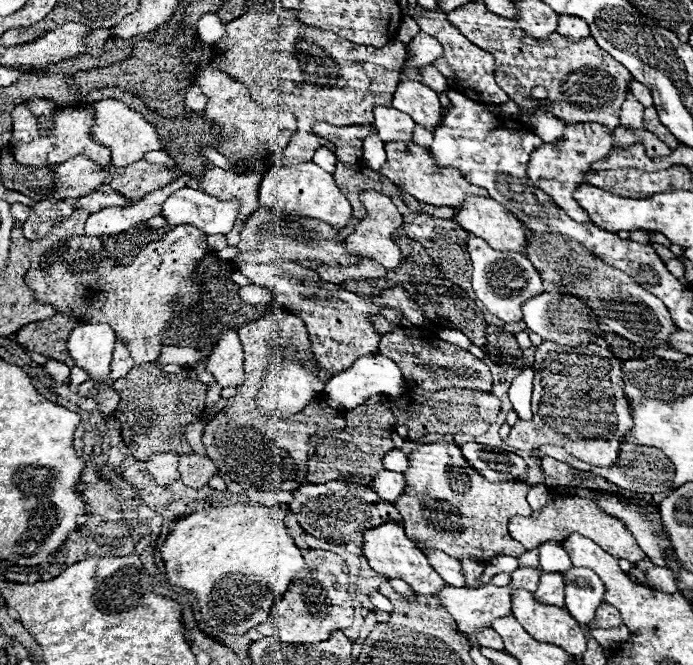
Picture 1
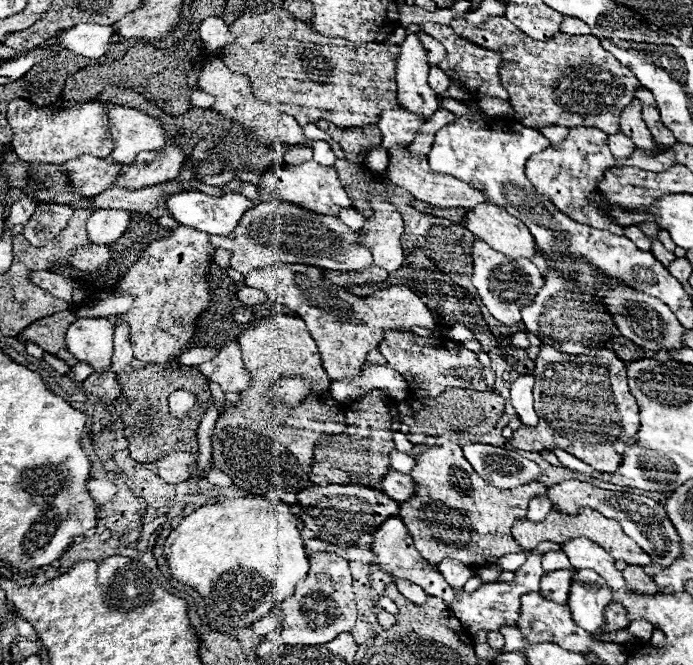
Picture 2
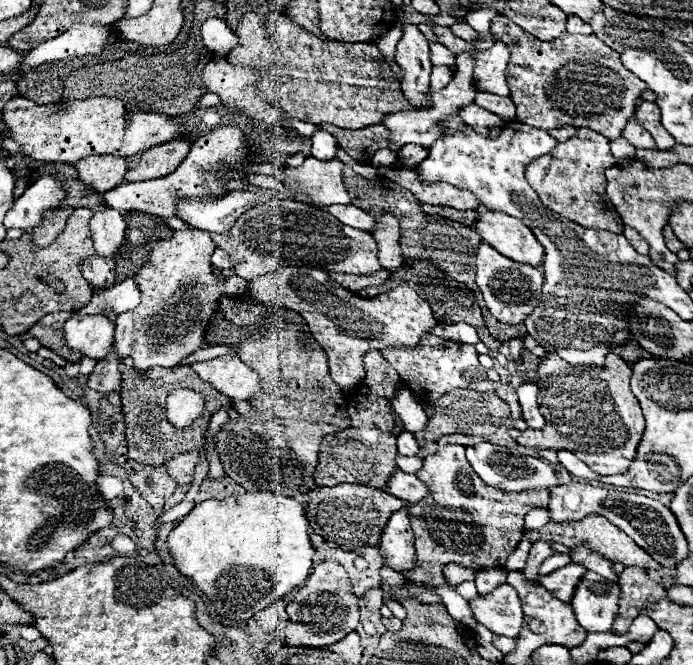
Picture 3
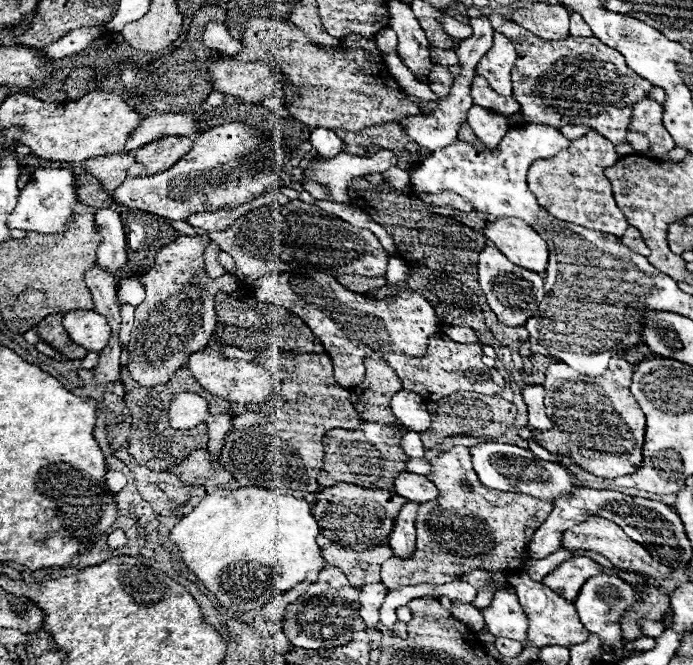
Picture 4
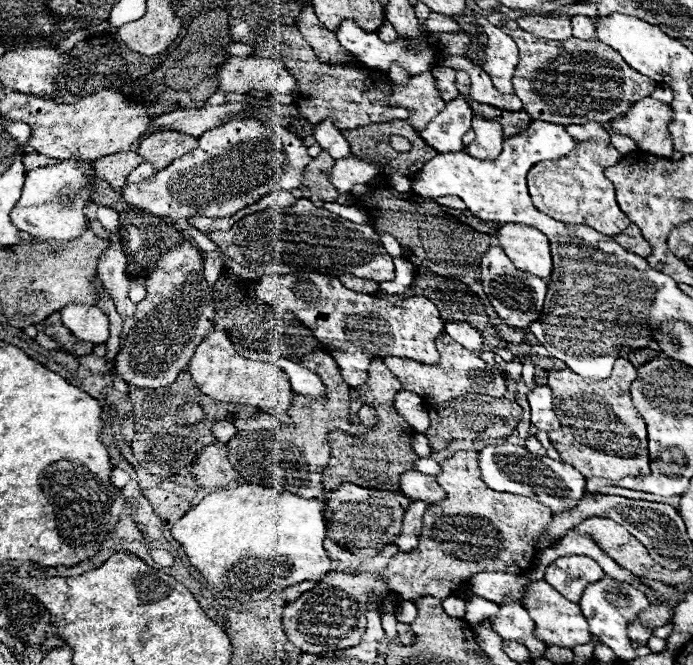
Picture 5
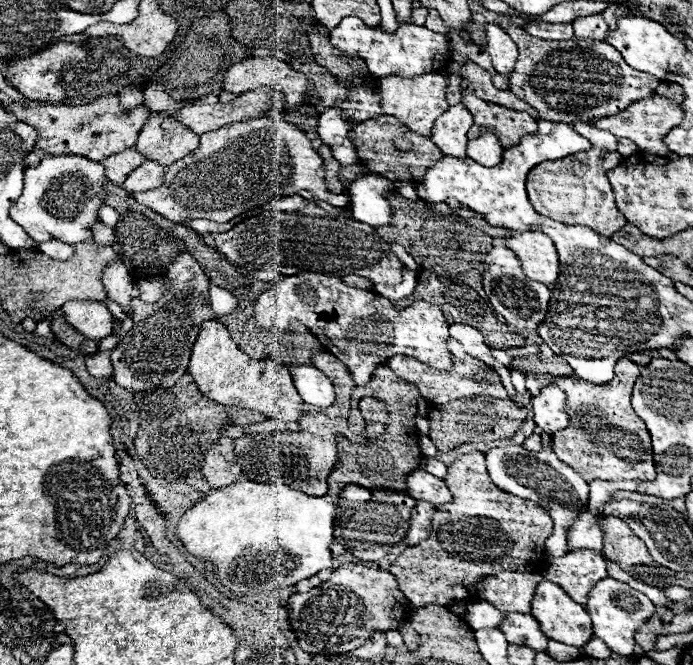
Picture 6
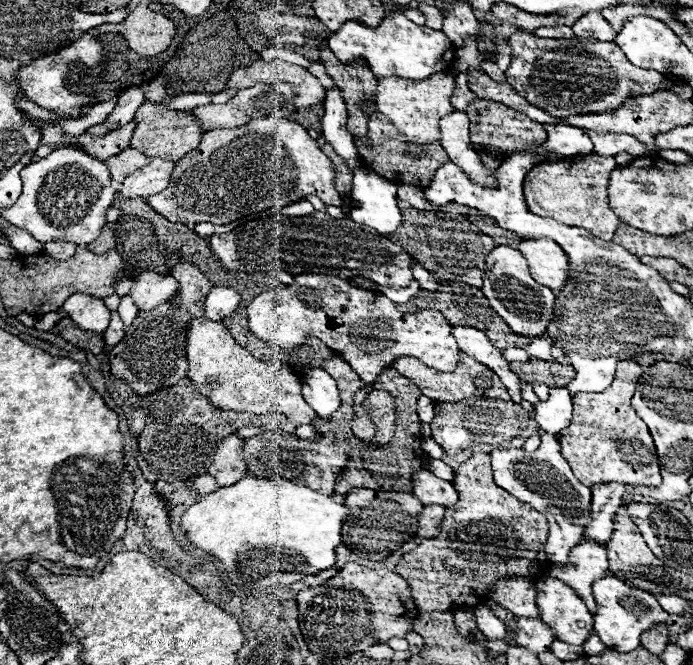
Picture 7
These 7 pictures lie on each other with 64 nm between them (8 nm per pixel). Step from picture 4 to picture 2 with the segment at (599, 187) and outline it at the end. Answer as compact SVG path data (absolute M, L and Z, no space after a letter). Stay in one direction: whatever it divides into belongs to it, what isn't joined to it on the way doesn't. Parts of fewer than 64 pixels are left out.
M576 126L570 128L566 140L562 140L560 144L548 146L544 152L530 156L526 164L526 176L540 196L548 198L560 212L568 214L572 220L624 236L624 228L616 226L610 218L606 218L600 208L586 202L586 192L596 192L596 180L600 180L604 170L612 166L614 156L608 148L608 134L592 126Z

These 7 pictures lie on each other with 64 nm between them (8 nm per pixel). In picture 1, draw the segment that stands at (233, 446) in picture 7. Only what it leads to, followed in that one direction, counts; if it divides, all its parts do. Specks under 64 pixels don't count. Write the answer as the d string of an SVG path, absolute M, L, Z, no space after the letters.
M156 454L142 464L142 470L148 472L160 486L168 486L180 480L176 466L178 466L178 454Z

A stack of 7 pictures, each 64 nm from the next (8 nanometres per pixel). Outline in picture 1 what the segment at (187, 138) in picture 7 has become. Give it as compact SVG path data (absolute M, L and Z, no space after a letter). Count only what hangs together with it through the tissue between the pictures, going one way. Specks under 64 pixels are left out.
M144 160L126 166L120 174L114 174L110 188L114 192L124 194L124 198L130 200L130 206L146 198L158 188L164 188L176 178L176 174L164 166L148 164Z

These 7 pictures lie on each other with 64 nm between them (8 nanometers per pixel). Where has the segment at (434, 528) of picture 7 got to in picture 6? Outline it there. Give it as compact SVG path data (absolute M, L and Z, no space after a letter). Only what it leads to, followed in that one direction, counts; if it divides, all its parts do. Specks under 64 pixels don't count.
M422 500L416 502L416 506L410 512L410 528L408 528L408 534L404 538L406 546L414 546L414 544L418 544L420 540L424 540L428 536L430 518L432 518L434 512L436 510L434 510L432 504L424 504Z

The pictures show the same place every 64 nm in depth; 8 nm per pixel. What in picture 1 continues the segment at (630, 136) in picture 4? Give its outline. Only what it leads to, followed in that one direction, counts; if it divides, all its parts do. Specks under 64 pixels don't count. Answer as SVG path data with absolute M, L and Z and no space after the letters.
M626 92L620 122L626 126L632 126L632 128L642 128L642 112L644 112L644 106L630 92Z

